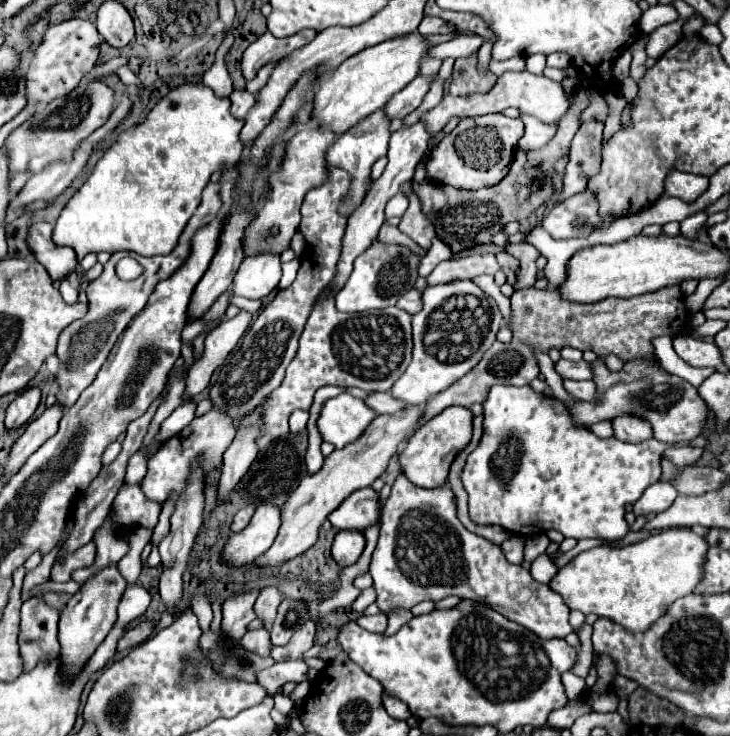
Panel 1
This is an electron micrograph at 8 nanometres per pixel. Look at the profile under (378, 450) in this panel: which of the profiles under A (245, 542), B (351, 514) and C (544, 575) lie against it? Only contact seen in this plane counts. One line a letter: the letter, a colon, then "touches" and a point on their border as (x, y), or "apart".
A: touches (274, 538)
B: touches (347, 497)
C: apart

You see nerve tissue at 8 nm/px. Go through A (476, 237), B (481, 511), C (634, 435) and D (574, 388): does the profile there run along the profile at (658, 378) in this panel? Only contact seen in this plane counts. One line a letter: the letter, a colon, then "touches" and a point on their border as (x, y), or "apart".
A: apart
B: touches (572, 420)
C: touches (637, 417)
D: touches (595, 394)

